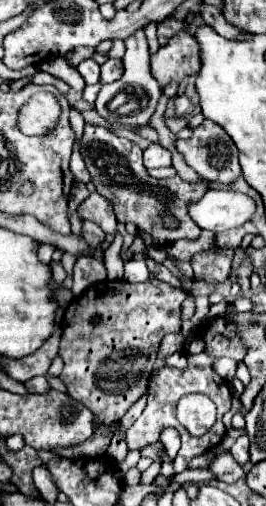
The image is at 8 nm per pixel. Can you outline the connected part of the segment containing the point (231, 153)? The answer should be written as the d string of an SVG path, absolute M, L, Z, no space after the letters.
M204 119L204 123L200 127L194 129L192 137L186 141L176 141L176 149L184 155L186 163L204 179L208 179L210 183L218 183L218 185L230 185L234 183L242 171L238 165L238 149L232 143L232 139L228 137L228 133L218 125L212 123L210 119Z

